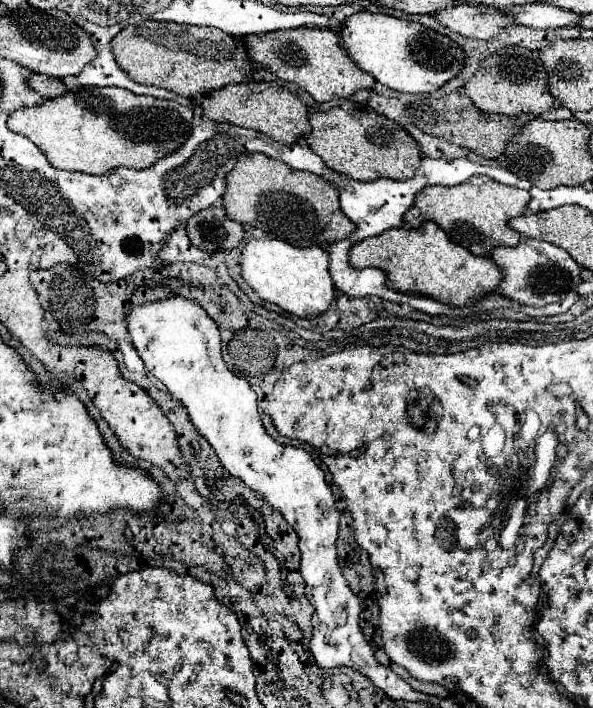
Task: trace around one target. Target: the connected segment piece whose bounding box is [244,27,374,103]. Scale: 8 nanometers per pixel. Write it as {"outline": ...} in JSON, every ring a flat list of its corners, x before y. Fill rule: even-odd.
{"outline":[[298,27,288,31,248,35,244,37,244,47,250,61,272,71,282,81,296,83,298,87,308,91,318,103,330,99,344,99,358,89,370,89,374,85,372,77,358,69,356,63,340,49,338,35,330,29]]}

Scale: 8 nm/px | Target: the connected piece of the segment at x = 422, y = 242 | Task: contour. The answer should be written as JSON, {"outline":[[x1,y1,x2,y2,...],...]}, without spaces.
{"outline":[[426,221,418,229,394,227,378,237,368,237,350,249,348,261,354,269,382,269,386,273,386,285,394,291,430,295,452,305,466,305,470,299,494,291,502,279,494,261,476,257,468,249,452,243,432,221]]}

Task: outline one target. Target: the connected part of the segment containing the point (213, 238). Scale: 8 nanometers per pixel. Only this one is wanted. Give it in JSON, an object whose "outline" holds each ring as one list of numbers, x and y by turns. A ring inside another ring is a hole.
{"outline":[[212,205,200,213,196,213,188,221,188,237,190,241,208,253,234,249,244,239,244,229,240,223,226,217,224,207]]}

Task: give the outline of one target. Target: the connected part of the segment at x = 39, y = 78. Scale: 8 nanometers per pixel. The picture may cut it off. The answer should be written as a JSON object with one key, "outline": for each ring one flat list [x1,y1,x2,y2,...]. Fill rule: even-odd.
{"outline":[[36,73,30,75,28,87,34,89,36,93,40,93,42,97,58,97,66,91,66,87,60,79,52,79,48,75,36,75]]}

